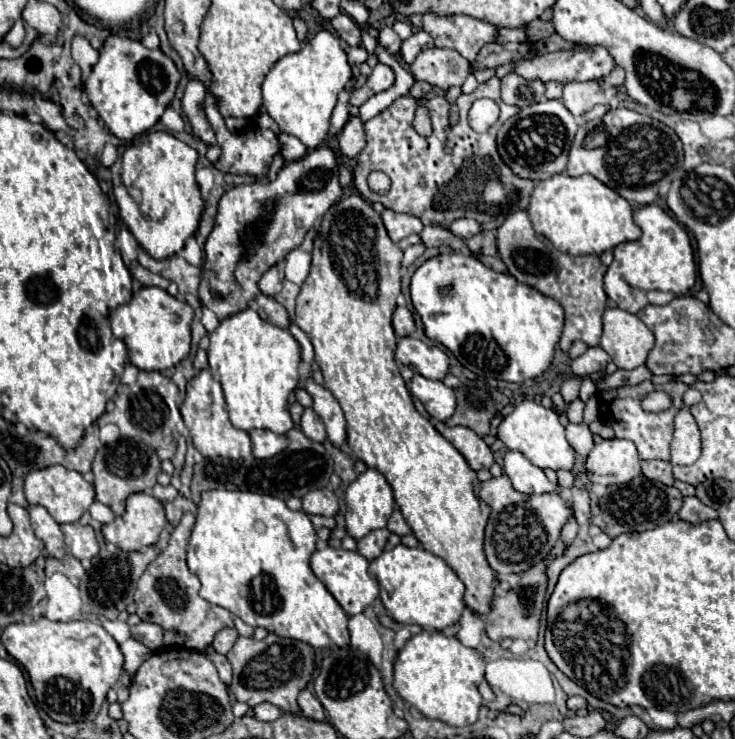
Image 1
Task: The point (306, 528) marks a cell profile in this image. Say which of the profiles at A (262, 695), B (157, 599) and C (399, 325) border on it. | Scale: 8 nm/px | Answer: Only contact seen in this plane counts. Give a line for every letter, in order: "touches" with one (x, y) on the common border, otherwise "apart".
A: touches (294, 639)
B: touches (198, 577)
C: apart

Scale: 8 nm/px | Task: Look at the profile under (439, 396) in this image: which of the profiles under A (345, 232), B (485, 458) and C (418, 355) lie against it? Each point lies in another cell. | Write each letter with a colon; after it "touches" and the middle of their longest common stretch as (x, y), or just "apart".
A: touches (409, 391)
B: touches (438, 420)
C: touches (427, 377)

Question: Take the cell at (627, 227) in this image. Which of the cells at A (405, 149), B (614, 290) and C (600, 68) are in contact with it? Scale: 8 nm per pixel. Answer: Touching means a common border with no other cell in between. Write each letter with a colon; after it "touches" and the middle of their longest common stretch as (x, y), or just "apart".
A: touches (530, 195)
B: touches (637, 225)
C: apart

